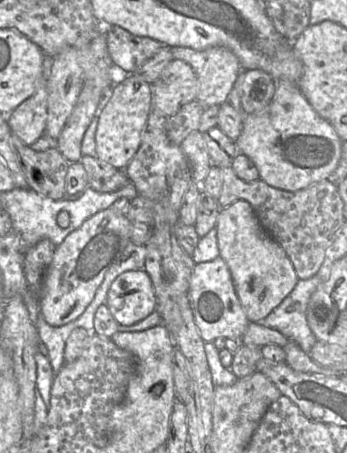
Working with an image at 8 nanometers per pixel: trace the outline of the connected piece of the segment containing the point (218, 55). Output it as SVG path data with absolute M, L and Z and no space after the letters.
M216 46L204 50L171 47L173 59L186 62L198 81L196 100L204 107L222 105L242 72L237 56L228 48Z

